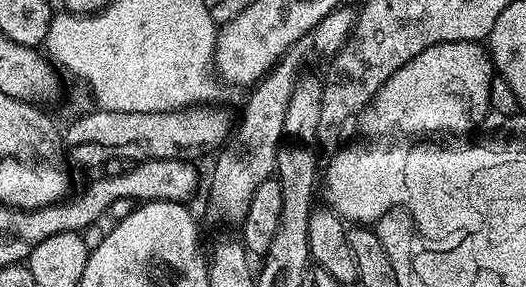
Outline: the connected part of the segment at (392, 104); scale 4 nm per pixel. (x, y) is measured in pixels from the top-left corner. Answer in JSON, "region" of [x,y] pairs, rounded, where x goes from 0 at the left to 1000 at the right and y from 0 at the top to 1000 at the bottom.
{"region":[[[880,139],[817,157],[759,237],[711,334],[715,369],[694,436],[696,474],[631,537],[635,547],[618,596],[627,725],[658,774],[677,780],[702,784],[736,749],[766,686],[766,554],[774,505],[835,519],[835,505],[850,491],[850,449],[880,449],[882,470],[892,477],[932,390],[935,265],[937,226],[924,167],[909,146]]]}

